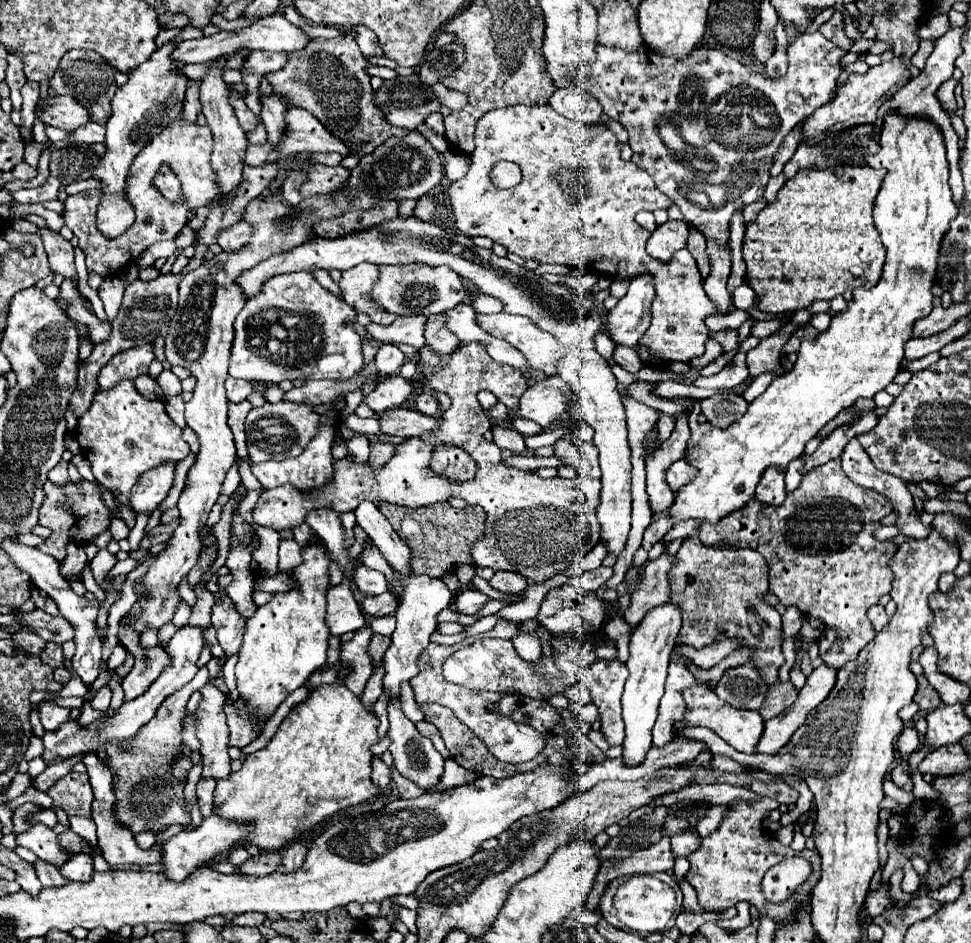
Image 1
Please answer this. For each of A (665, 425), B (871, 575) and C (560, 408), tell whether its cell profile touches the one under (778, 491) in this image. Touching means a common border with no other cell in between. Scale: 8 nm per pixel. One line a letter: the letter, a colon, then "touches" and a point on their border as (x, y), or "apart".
A: apart
B: touches (771, 504)
C: apart

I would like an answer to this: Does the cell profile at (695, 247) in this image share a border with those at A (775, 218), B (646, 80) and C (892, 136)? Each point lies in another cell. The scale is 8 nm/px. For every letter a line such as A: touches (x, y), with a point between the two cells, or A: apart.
A: apart
B: touches (699, 232)
C: apart

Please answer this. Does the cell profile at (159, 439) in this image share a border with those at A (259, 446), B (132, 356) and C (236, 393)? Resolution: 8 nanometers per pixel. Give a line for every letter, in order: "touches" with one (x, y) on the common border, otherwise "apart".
A: apart
B: touches (116, 384)
C: apart

